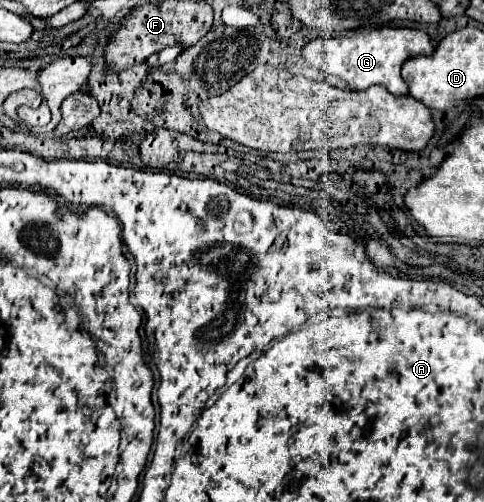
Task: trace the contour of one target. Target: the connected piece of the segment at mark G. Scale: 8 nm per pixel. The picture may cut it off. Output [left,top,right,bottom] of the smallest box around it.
[302,27,434,95]

